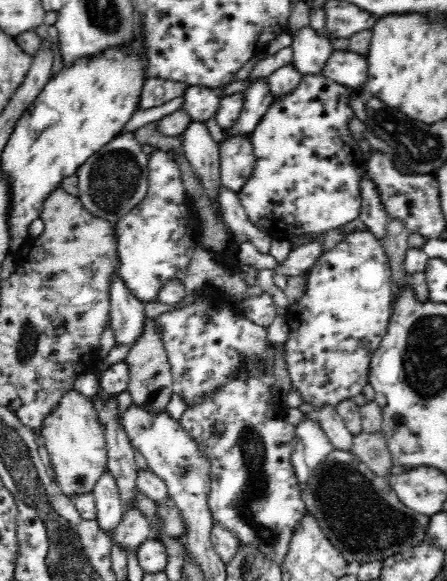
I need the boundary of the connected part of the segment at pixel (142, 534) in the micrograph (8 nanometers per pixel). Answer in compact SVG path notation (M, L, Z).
M135 500L132 507L126 508L120 524L113 532L113 544L124 552L137 554L138 548L152 538L151 527L145 516L136 510Z

